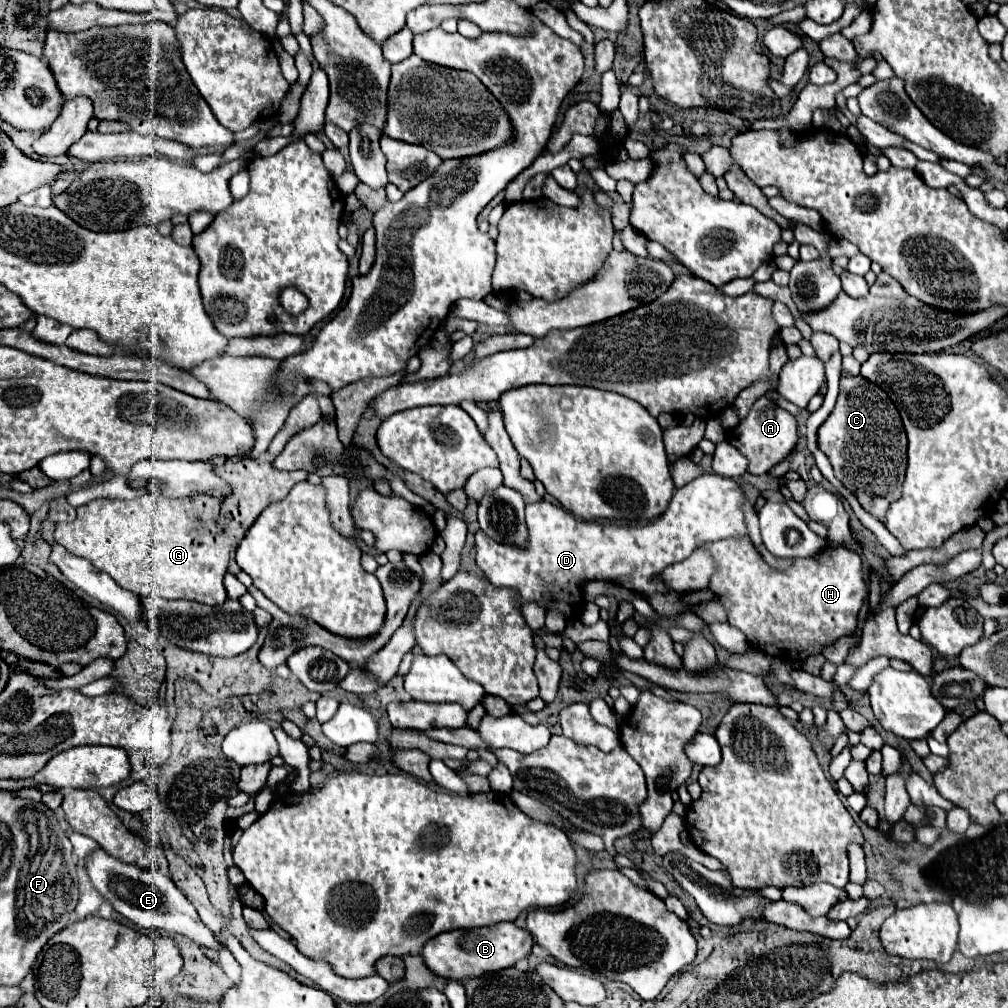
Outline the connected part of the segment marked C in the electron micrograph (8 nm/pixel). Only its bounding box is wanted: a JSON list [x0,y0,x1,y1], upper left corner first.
[818,376,906,522]

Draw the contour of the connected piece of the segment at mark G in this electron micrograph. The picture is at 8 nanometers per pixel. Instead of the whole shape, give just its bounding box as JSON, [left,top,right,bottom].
[54,458,308,606]

